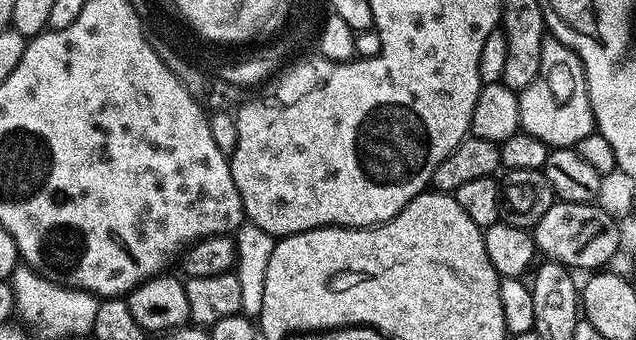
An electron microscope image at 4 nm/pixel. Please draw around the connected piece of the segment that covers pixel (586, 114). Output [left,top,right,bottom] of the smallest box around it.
[518,38,595,148]

